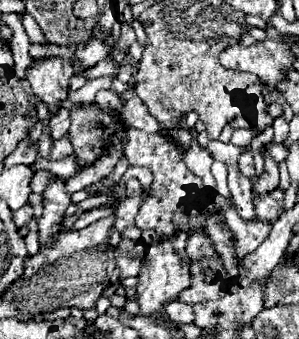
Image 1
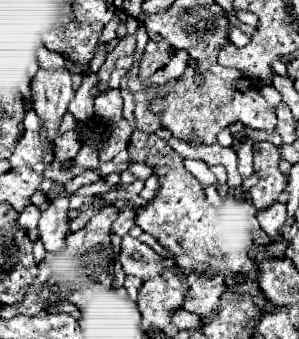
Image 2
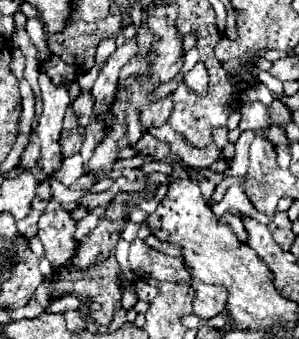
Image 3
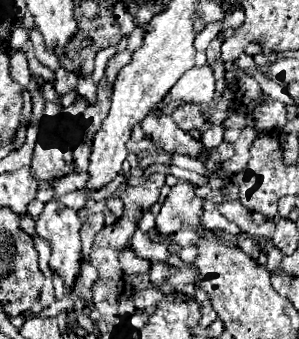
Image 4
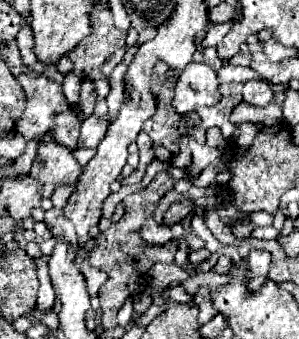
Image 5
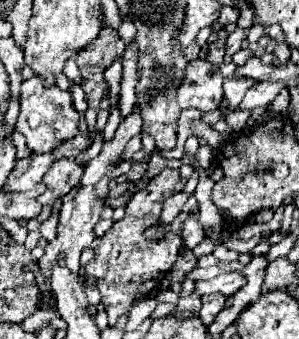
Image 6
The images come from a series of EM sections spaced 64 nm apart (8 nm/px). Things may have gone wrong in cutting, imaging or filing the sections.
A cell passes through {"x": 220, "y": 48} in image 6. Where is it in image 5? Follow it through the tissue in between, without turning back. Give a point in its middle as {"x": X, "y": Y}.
{"x": 211, "y": 57}

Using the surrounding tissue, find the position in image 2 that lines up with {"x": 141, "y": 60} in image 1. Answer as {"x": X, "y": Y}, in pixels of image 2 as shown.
{"x": 142, "y": 61}

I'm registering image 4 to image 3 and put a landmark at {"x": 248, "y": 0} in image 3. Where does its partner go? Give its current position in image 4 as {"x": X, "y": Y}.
{"x": 257, "y": 2}

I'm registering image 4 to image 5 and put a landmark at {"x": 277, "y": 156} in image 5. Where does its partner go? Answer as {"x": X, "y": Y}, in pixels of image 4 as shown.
{"x": 277, "y": 158}

